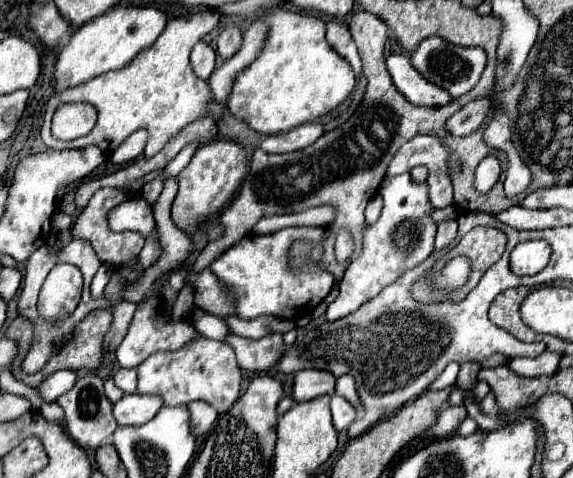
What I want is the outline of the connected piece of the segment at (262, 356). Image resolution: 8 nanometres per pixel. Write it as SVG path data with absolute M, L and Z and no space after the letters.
M269 333L261 339L243 339L237 335L229 335L225 343L235 349L237 365L245 371L271 369L277 363L277 357L281 357L281 353L285 351L281 333Z

